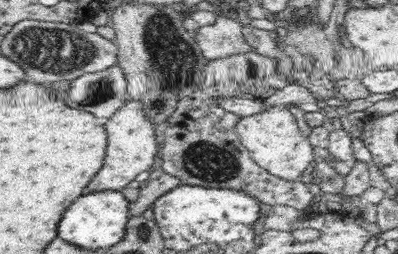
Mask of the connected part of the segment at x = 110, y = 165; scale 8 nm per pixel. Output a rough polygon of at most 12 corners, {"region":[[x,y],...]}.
{"region":[[126,98],[103,124],[107,147],[85,192],[123,189],[155,168],[157,124]]}

